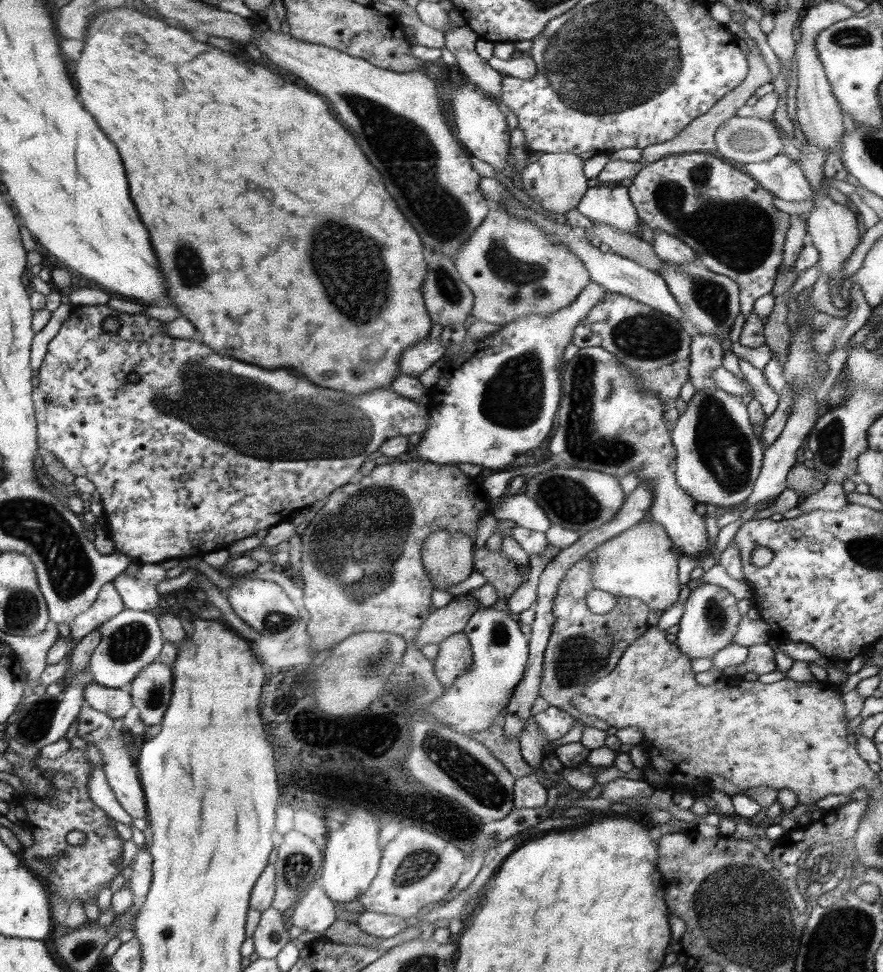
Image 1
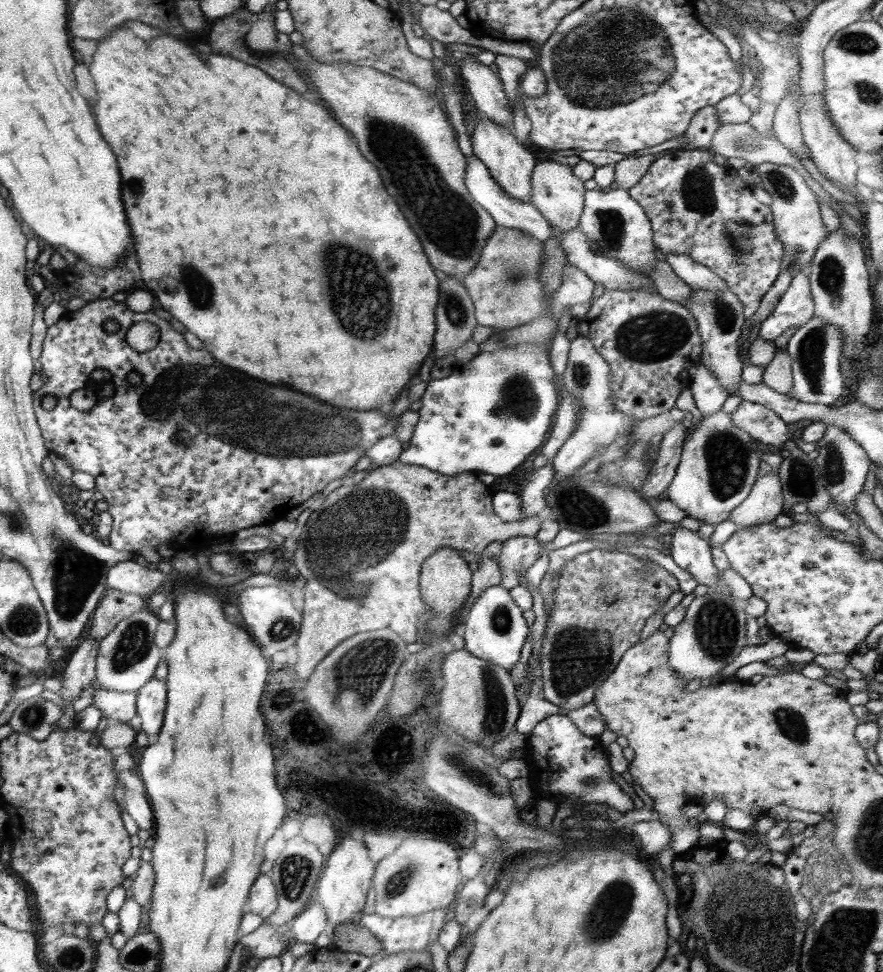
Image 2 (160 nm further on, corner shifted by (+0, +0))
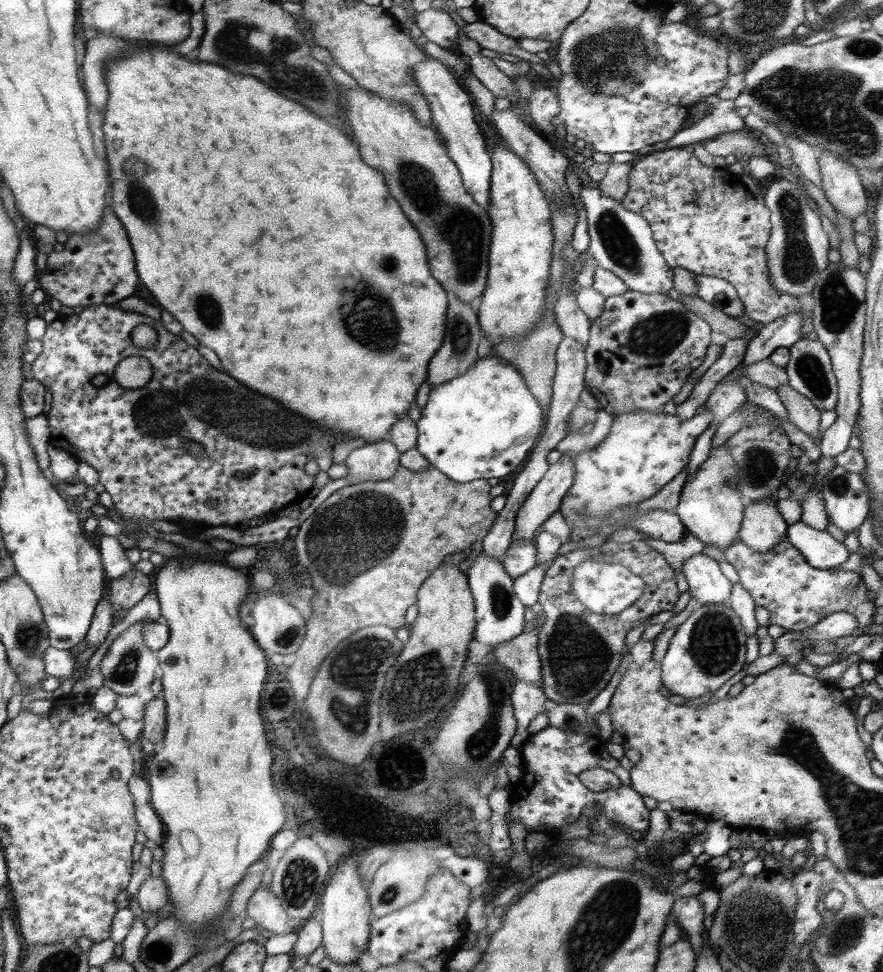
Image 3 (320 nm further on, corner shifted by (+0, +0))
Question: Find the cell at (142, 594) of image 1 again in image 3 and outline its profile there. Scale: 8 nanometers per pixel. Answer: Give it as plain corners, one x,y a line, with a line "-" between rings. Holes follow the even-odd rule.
101,535
98,548
101,561
110,579
117,579
134,569
133,564
126,558
125,548
120,541
112,536

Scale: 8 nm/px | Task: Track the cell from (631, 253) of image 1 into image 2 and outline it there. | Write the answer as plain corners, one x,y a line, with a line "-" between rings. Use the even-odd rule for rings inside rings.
657,259
655,269
650,276
657,294
666,300
685,304
693,290
672,270
670,263

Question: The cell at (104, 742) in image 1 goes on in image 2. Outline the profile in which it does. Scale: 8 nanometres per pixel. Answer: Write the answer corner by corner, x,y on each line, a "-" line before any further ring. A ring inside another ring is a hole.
135,771
119,772
117,780
124,795
124,808
136,821
139,830
153,832
153,810
146,795
144,782

